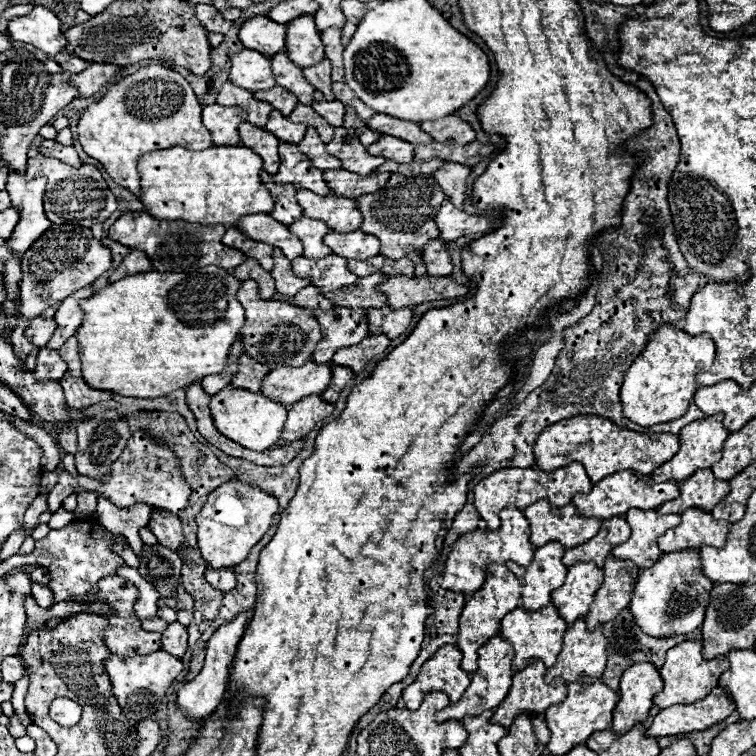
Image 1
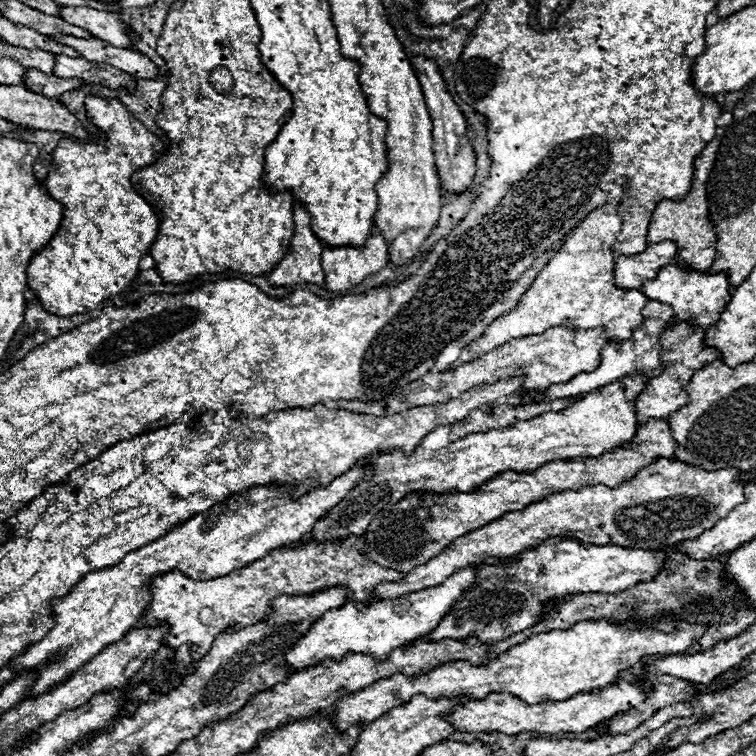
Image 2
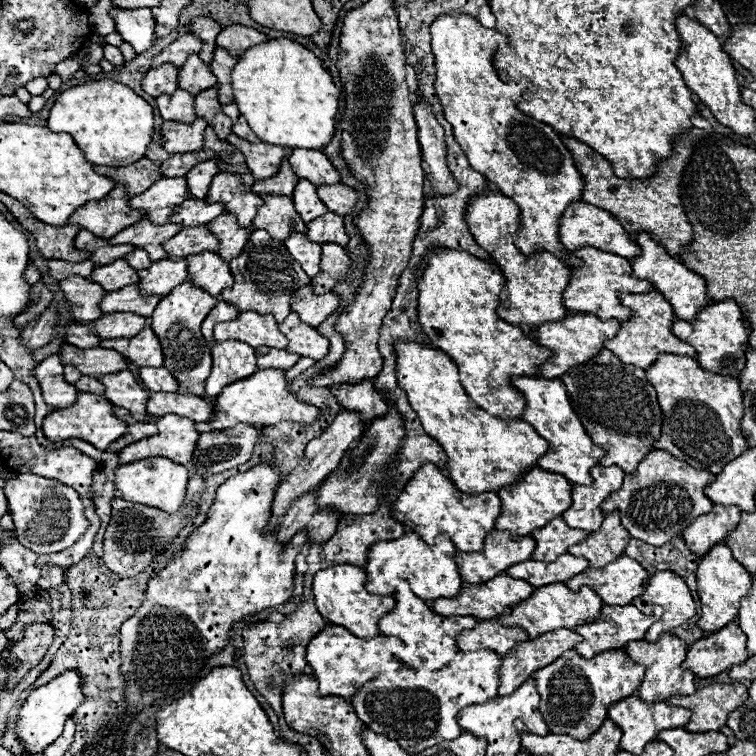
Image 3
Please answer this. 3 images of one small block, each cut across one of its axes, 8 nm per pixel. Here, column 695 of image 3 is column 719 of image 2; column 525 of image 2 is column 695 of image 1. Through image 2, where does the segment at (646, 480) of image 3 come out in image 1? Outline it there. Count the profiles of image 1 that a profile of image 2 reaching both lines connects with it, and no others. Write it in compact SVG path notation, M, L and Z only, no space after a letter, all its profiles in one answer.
M688 508L682 512L682 524L668 530L658 538L658 548L664 554L682 552L682 550L698 550L704 544L722 548L726 544L726 534L730 524L724 520L714 520L708 512L698 508Z

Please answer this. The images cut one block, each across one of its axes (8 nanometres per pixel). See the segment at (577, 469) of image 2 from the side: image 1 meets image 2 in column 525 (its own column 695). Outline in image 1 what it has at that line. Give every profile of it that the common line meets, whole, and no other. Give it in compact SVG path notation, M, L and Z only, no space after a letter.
M712 470L694 472L688 480L680 482L680 496L668 504L656 508L660 514L682 514L686 508L700 508L712 512L712 508L728 494L728 482L716 480Z

